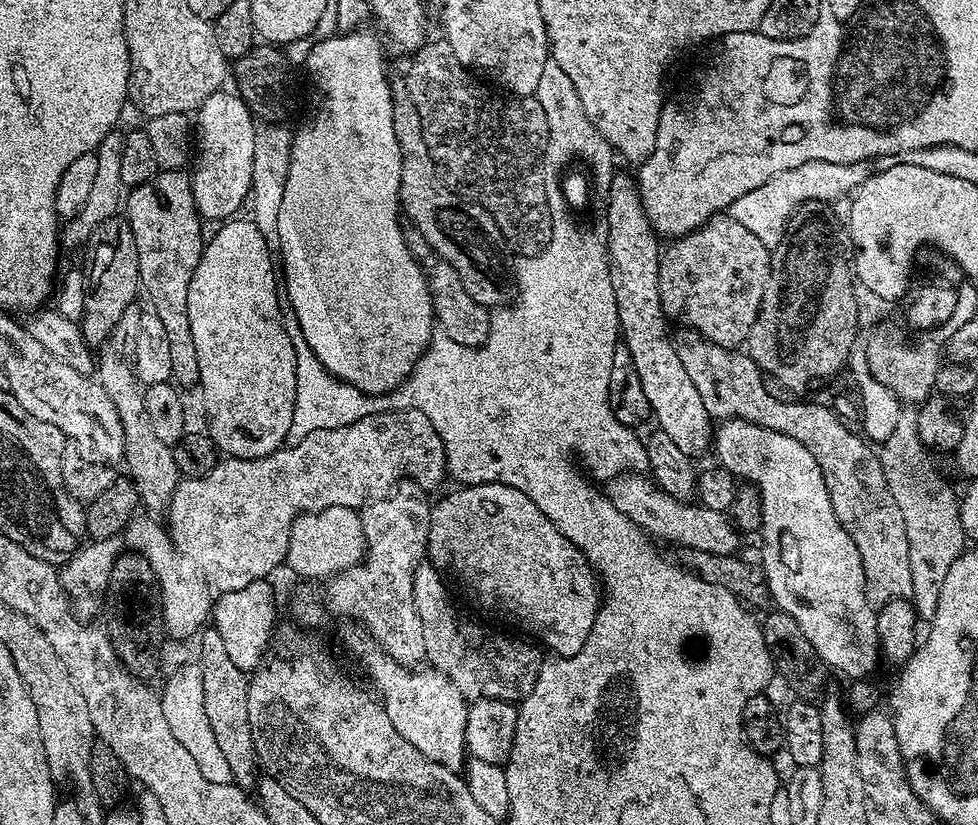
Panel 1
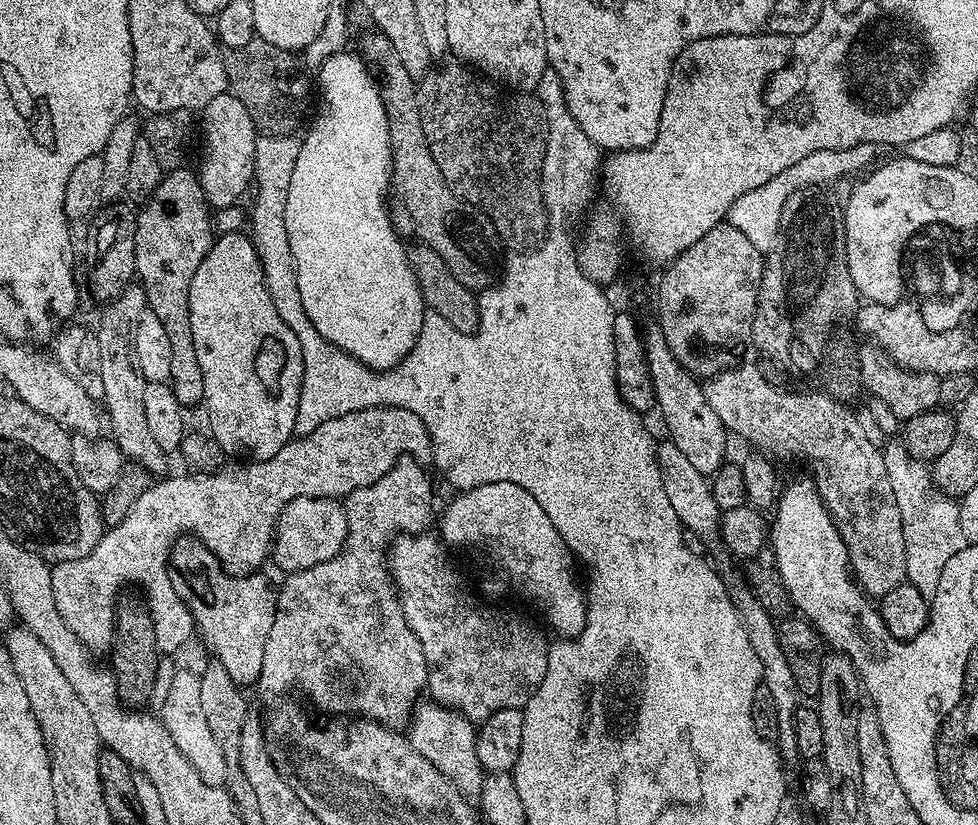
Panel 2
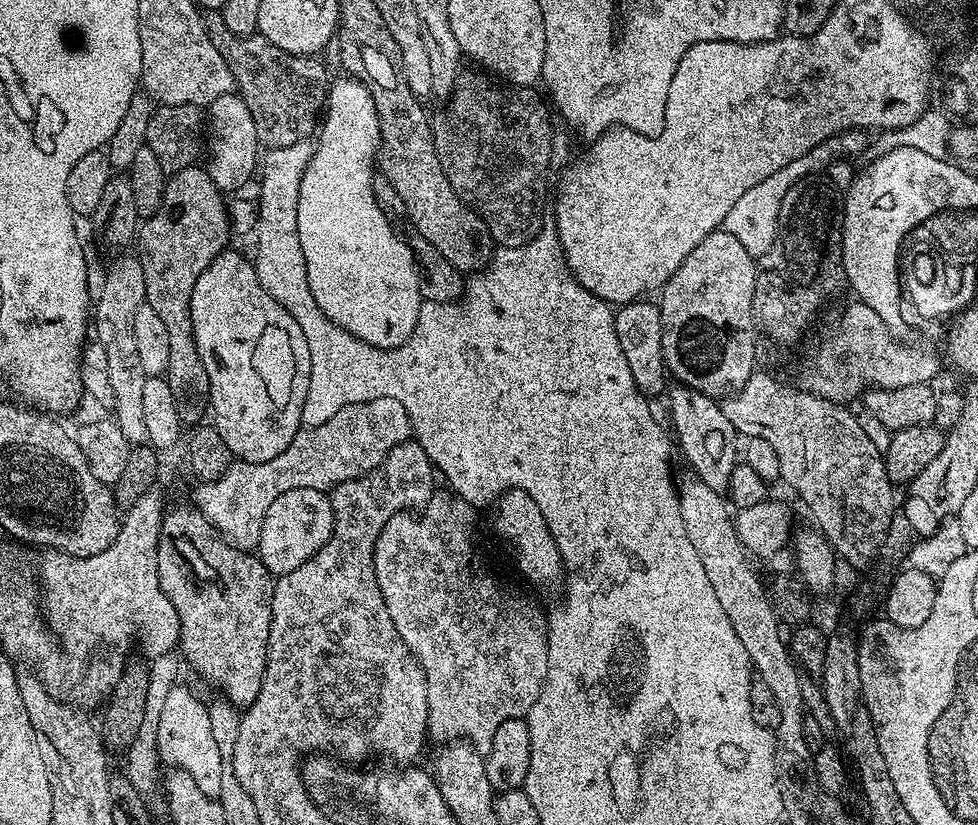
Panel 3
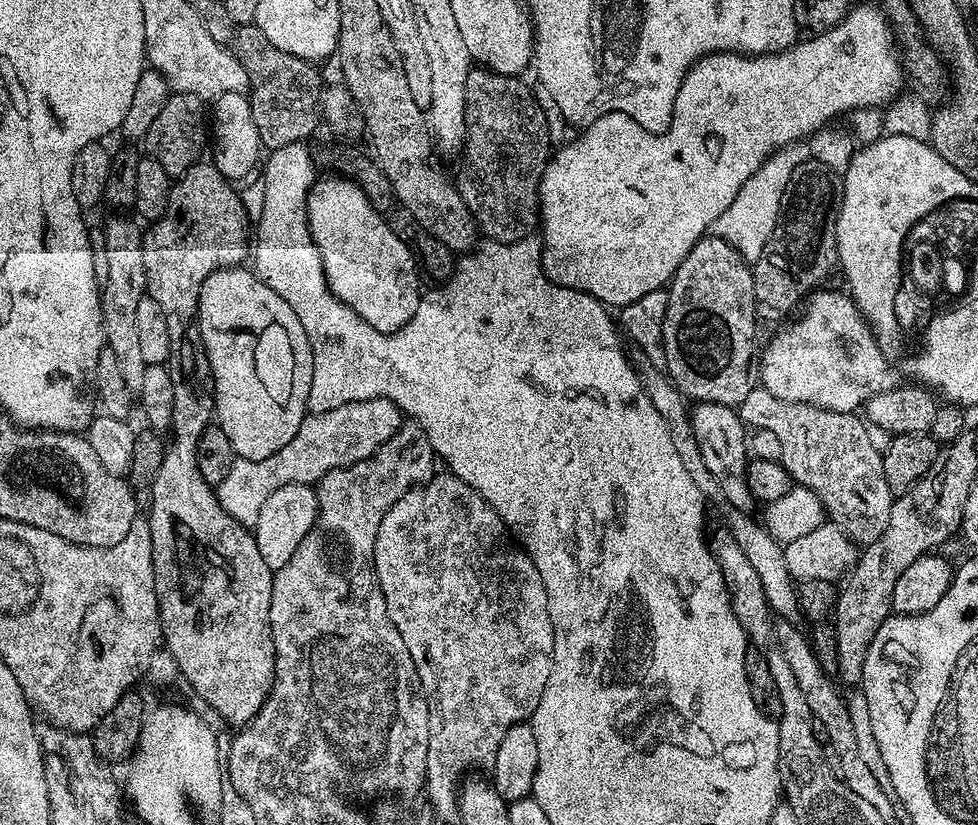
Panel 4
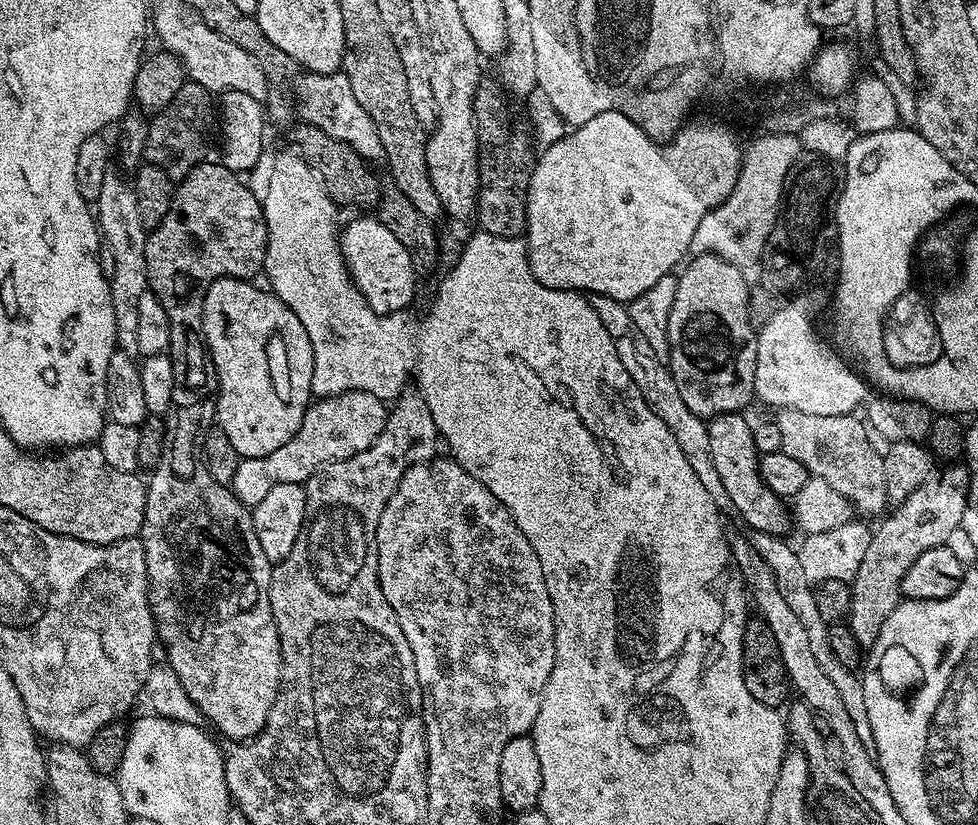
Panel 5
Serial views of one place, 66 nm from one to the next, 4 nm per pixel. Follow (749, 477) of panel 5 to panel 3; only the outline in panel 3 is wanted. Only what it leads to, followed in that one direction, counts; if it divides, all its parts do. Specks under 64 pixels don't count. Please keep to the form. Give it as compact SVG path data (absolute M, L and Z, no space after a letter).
M676 386L670 392L667 396L669 395L668 412L672 415L671 431L679 451L681 448L688 459L687 467L696 472L698 478L702 478L702 482L710 486L710 490L727 493L730 474L738 462L738 434L734 426L730 426L730 418L726 418L723 407L713 397L698 390Z

